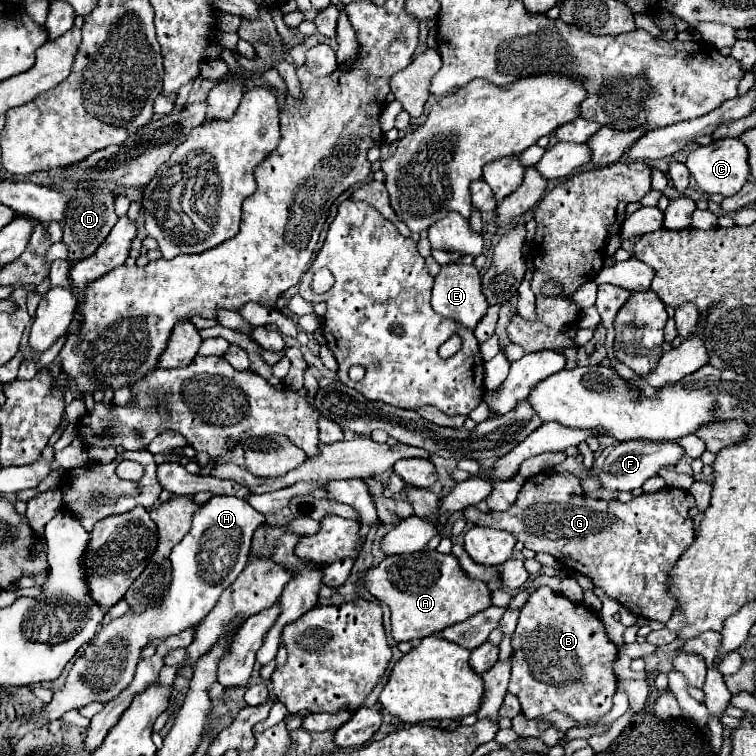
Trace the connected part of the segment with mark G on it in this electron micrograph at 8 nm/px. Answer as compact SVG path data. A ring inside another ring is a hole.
M556 471L538 473L526 479L524 487L518 493L516 503L508 511L480 513L476 507L466 507L464 515L474 525L504 529L516 535L516 539L522 541L526 549L532 549L534 553L548 553L556 557L564 567L568 567L568 571L590 577L594 587L600 587L608 597L616 599L630 613L666 623L676 607L676 601L666 593L668 569L694 541L694 525L692 519L688 517L690 507L696 507L694 497L690 495L690 491L664 487L656 493L644 493L628 503L620 503L618 499L610 499L610 501L590 499L588 495L582 493L580 485L582 479L572 473L556 473Z

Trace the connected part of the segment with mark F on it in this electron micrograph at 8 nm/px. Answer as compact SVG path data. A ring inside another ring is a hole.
M628 441L618 443L614 451L606 457L604 467L600 471L602 485L612 491L632 491L644 485L646 479L658 475L660 469L668 465L676 465L686 455L684 447L676 441Z

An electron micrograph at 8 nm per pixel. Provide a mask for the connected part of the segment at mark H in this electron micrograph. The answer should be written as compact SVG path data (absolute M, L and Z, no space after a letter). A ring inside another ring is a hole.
M212 495L206 503L202 503L192 517L192 529L170 555L172 583L162 601L140 615L126 613L124 617L114 619L102 627L96 639L88 643L84 655L74 661L64 689L56 691L52 701L40 713L16 717L18 725L60 719L66 711L80 709L90 701L108 703L122 689L126 689L134 677L136 663L140 661L140 649L150 639L164 639L200 623L204 615L208 615L208 611L216 605L222 591L236 581L236 577L248 565L250 539L262 521L264 517L238 497Z

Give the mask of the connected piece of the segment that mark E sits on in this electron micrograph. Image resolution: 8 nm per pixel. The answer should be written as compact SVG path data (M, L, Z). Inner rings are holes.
M464 263L444 265L434 281L432 309L444 317L450 317L450 319L462 323L470 331L474 331L476 325L482 321L482 317L488 311L488 303L482 295L482 287L480 287L480 271L474 265L464 265Z

